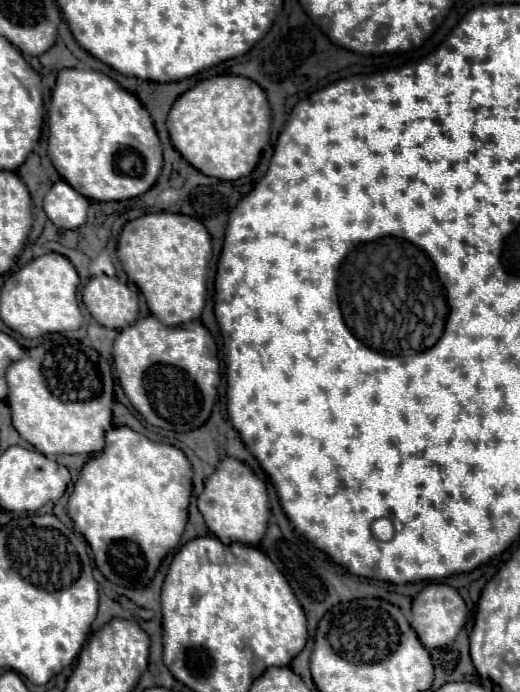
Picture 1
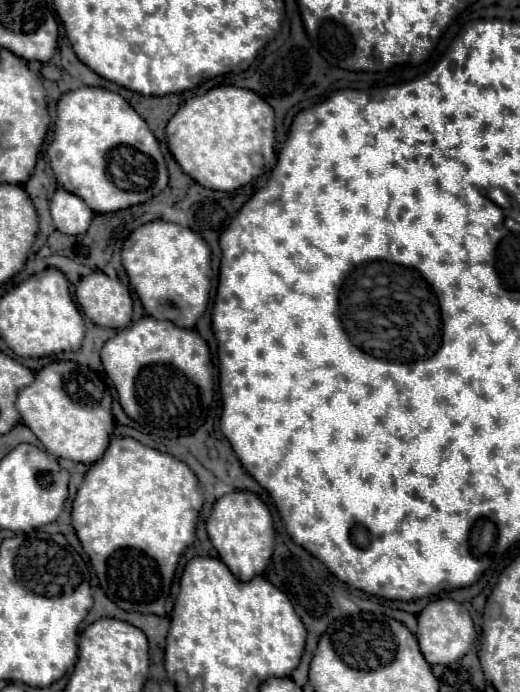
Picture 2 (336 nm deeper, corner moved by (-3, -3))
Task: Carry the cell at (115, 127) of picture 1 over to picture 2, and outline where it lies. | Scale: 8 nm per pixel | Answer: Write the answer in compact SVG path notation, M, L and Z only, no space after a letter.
M81 87L59 99L55 135L47 155L57 183L87 201L95 213L115 213L145 203L169 181L159 143L145 119L119 93L101 87Z

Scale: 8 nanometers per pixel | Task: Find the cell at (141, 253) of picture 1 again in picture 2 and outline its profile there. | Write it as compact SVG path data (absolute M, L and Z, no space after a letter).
M151 221L135 229L123 243L123 267L129 283L137 291L147 315L173 321L179 327L193 329L205 313L211 291L211 251L201 235L189 227L167 221Z

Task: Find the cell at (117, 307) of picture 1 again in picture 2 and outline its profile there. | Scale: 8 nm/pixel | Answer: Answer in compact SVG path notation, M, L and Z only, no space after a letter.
M95 271L81 279L75 295L83 313L93 323L111 329L123 329L131 323L131 293L119 279L111 279L103 271Z

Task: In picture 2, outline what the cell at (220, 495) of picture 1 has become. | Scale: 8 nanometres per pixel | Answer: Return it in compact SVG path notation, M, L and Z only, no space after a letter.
M233 491L223 495L219 501L215 501L213 511L205 521L205 529L221 561L239 581L249 581L265 571L269 557L273 555L275 531L271 513L257 495L253 497L251 491Z

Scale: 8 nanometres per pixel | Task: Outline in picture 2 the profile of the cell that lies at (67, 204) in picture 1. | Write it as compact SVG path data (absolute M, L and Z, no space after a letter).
M57 189L51 199L51 217L55 227L65 235L83 235L93 219L93 211L73 193Z

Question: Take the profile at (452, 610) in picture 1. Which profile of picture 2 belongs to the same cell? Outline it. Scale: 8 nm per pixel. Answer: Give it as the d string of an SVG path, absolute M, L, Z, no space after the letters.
M437 599L437 601L431 601L421 613L419 613L419 629L417 629L417 641L419 641L419 647L421 647L421 653L425 655L425 661L429 665L449 665L453 661L457 661L459 657L463 657L473 639L475 639L475 625L473 625L473 619L469 615L469 611L453 601L453 599Z

